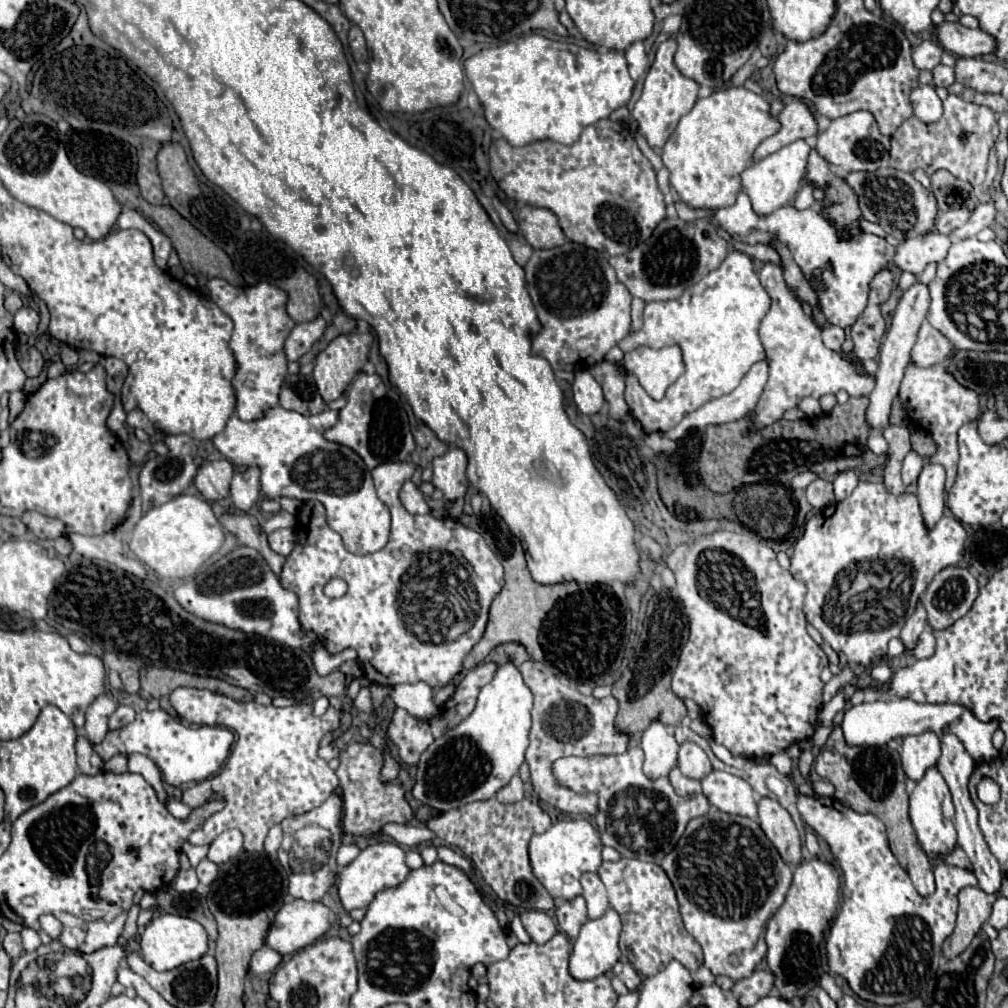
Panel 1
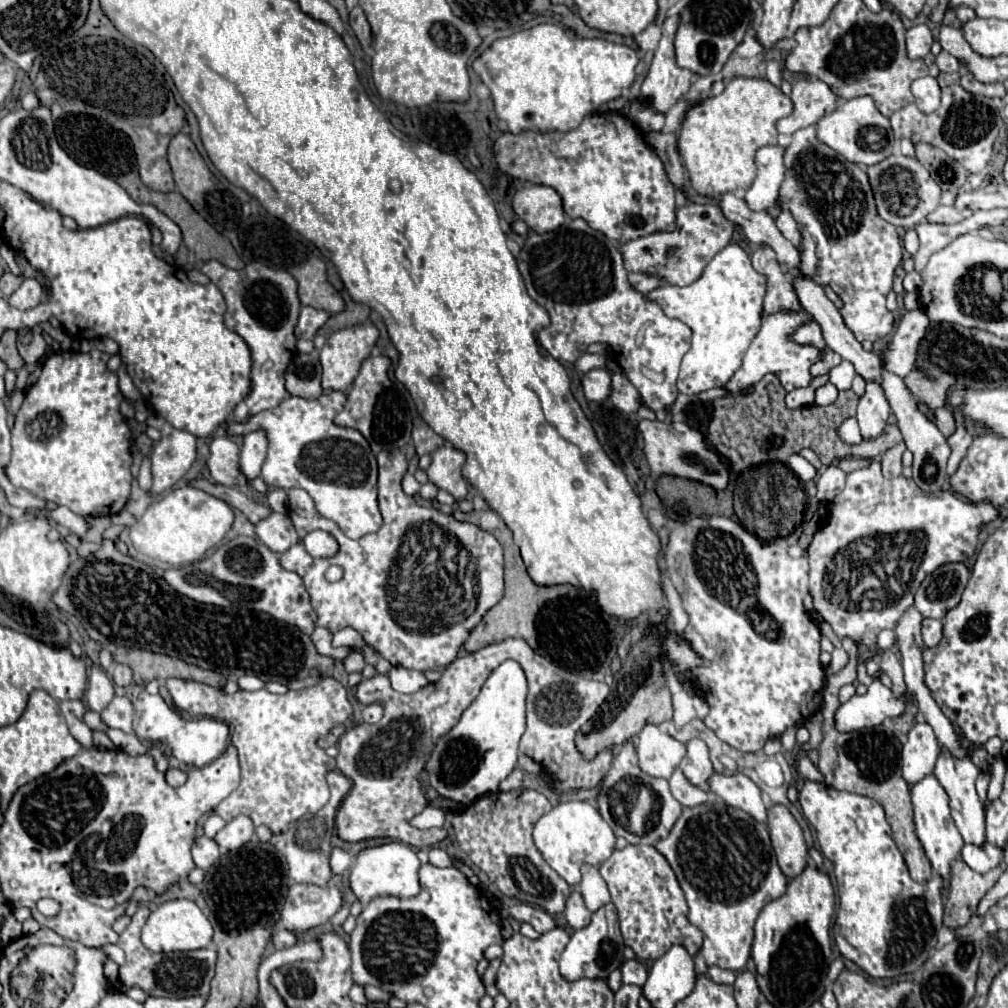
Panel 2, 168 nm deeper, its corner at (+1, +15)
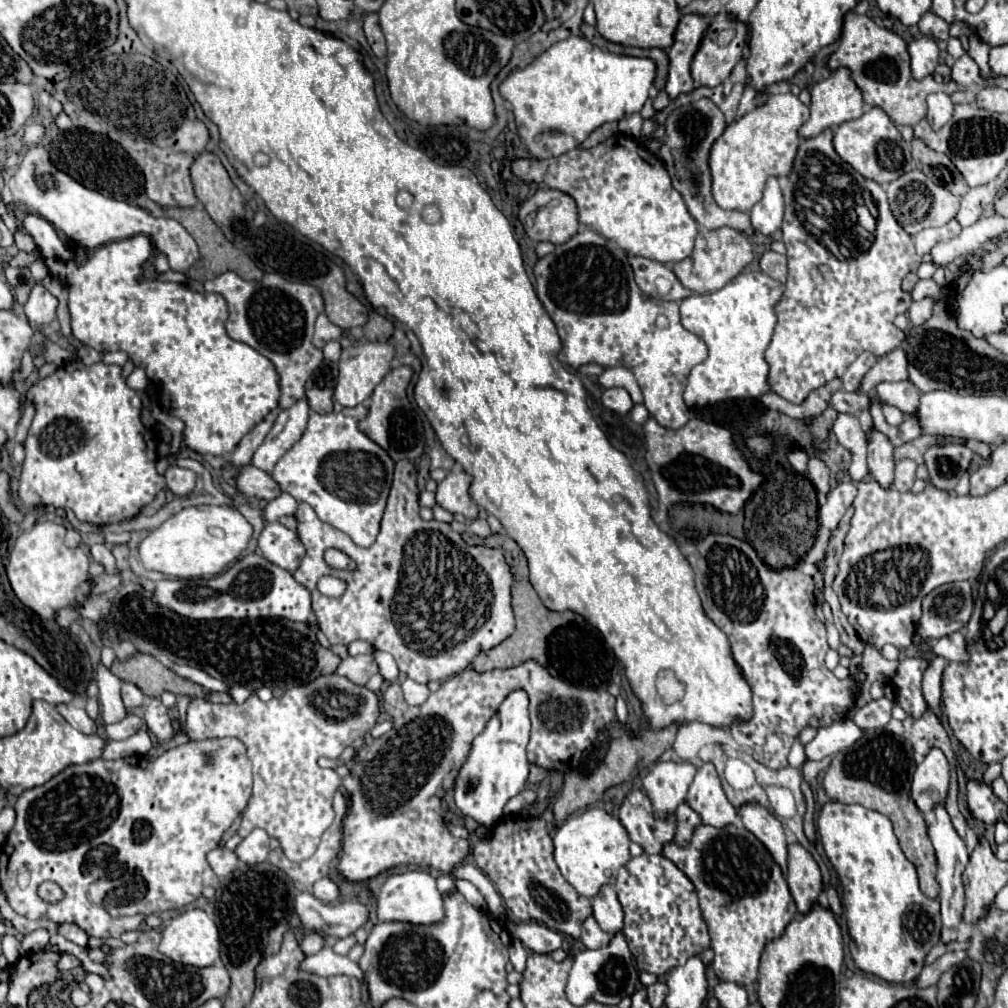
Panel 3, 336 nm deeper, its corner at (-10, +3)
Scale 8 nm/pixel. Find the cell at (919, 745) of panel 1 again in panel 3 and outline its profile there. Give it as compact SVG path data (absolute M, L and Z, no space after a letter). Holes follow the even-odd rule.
M932 747L924 761L916 767L912 779L912 799L920 811L932 811L938 803L944 803L950 783L950 765L946 755Z

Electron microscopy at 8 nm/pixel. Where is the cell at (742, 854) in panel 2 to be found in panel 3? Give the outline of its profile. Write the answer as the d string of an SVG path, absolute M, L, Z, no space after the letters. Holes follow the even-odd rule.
M698 825L688 841L688 845L680 847L676 843L664 845L662 851L696 887L700 899L700 911L708 925L714 961L712 969L720 981L732 981L738 985L752 985L758 979L758 961L764 951L766 941L778 937L784 931L784 925L796 915L796 903L788 889L786 877L780 865L774 861L770 851L758 841L748 829L740 825L726 825L726 827L712 827L712 825Z

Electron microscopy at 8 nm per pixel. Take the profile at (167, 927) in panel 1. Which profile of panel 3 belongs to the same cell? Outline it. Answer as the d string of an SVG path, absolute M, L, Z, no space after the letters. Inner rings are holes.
M188 909L176 915L164 929L162 941L158 945L160 953L170 957L176 963L192 965L192 967L208 967L220 959L220 935L216 923L202 909Z

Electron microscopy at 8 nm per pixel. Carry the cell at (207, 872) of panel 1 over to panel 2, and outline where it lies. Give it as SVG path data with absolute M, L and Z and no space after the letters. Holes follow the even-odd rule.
M197 837L195 845L193 845L193 859L195 865L203 871L207 871L219 857L219 847L213 839L209 837Z

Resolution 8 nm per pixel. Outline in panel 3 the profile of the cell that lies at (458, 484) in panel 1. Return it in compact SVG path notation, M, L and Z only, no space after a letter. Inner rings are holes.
M450 471L444 481L438 483L436 501L450 513L462 513L466 519L476 519L478 507L468 495L472 475L466 471Z

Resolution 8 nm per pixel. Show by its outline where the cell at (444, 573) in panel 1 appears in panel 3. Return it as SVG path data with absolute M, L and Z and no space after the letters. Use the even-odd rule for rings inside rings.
M404 459L396 461L394 481L388 495L388 505L382 519L382 529L372 547L358 547L352 539L336 527L318 519L308 503L300 503L296 511L298 537L306 547L306 557L294 571L294 579L312 591L312 607L316 609L320 631L332 645L348 645L354 639L368 641L374 649L386 651L396 659L396 665L416 683L446 681L462 673L472 659L486 649L496 647L500 641L514 633L514 613L510 605L512 573L500 549L484 545L468 545L448 523L424 521L418 515L418 487L416 467ZM336 547L356 561L356 571L336 571L324 563L324 551ZM332 575L346 581L346 591L340 597L324 597L316 591L320 577Z

